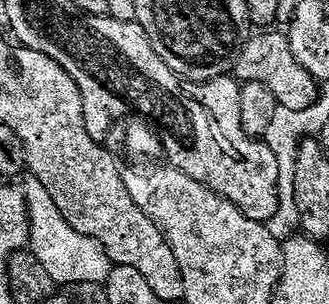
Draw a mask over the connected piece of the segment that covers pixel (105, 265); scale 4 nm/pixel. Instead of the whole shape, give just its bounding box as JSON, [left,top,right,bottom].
[22,175,113,285]

